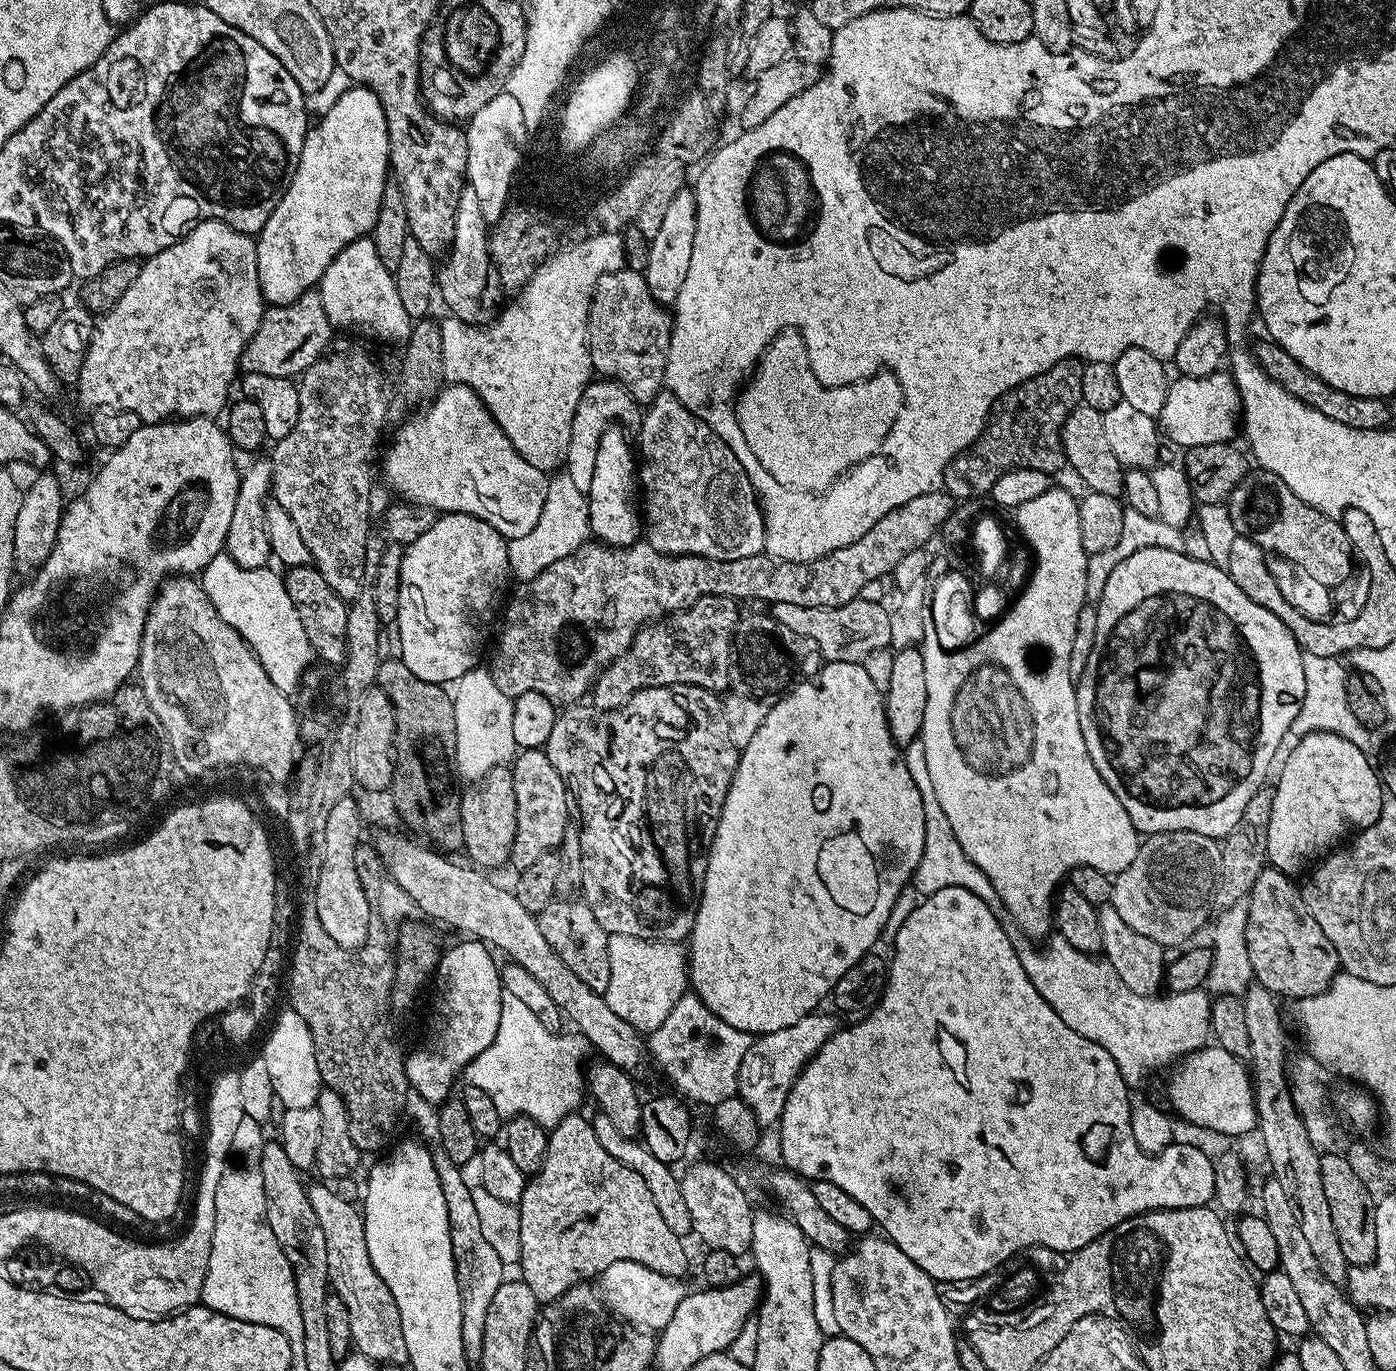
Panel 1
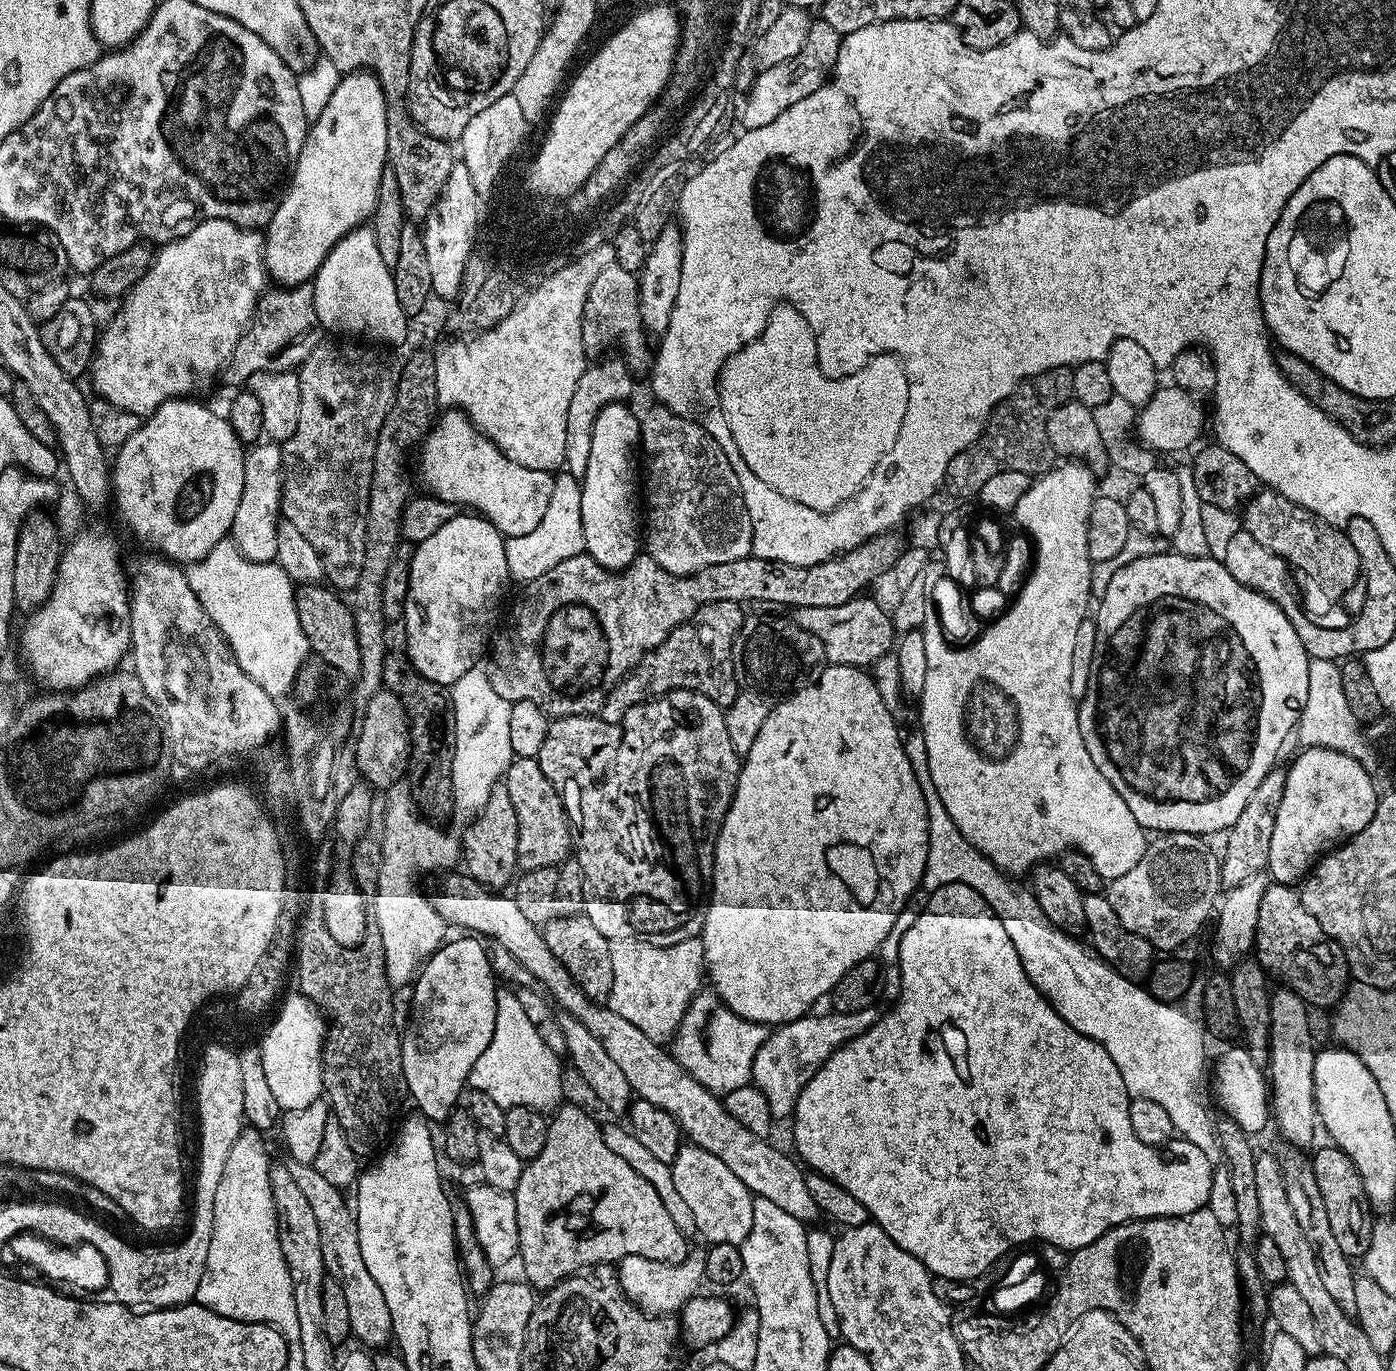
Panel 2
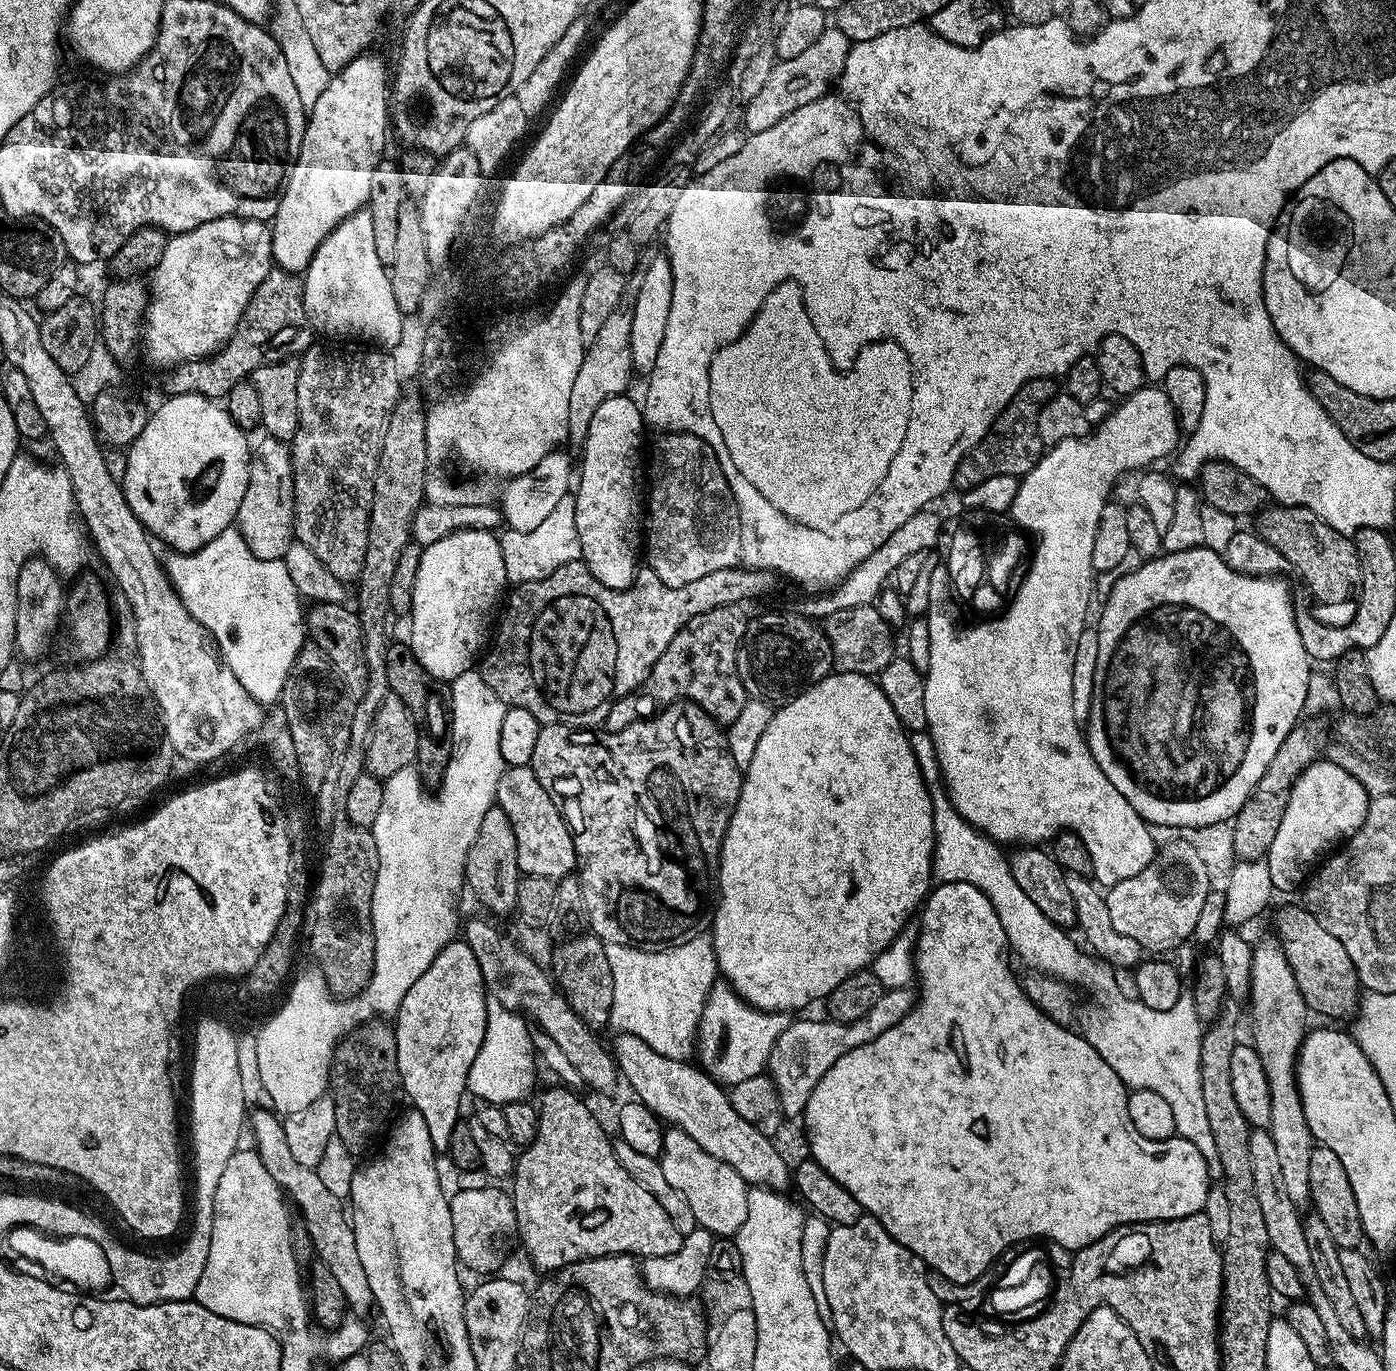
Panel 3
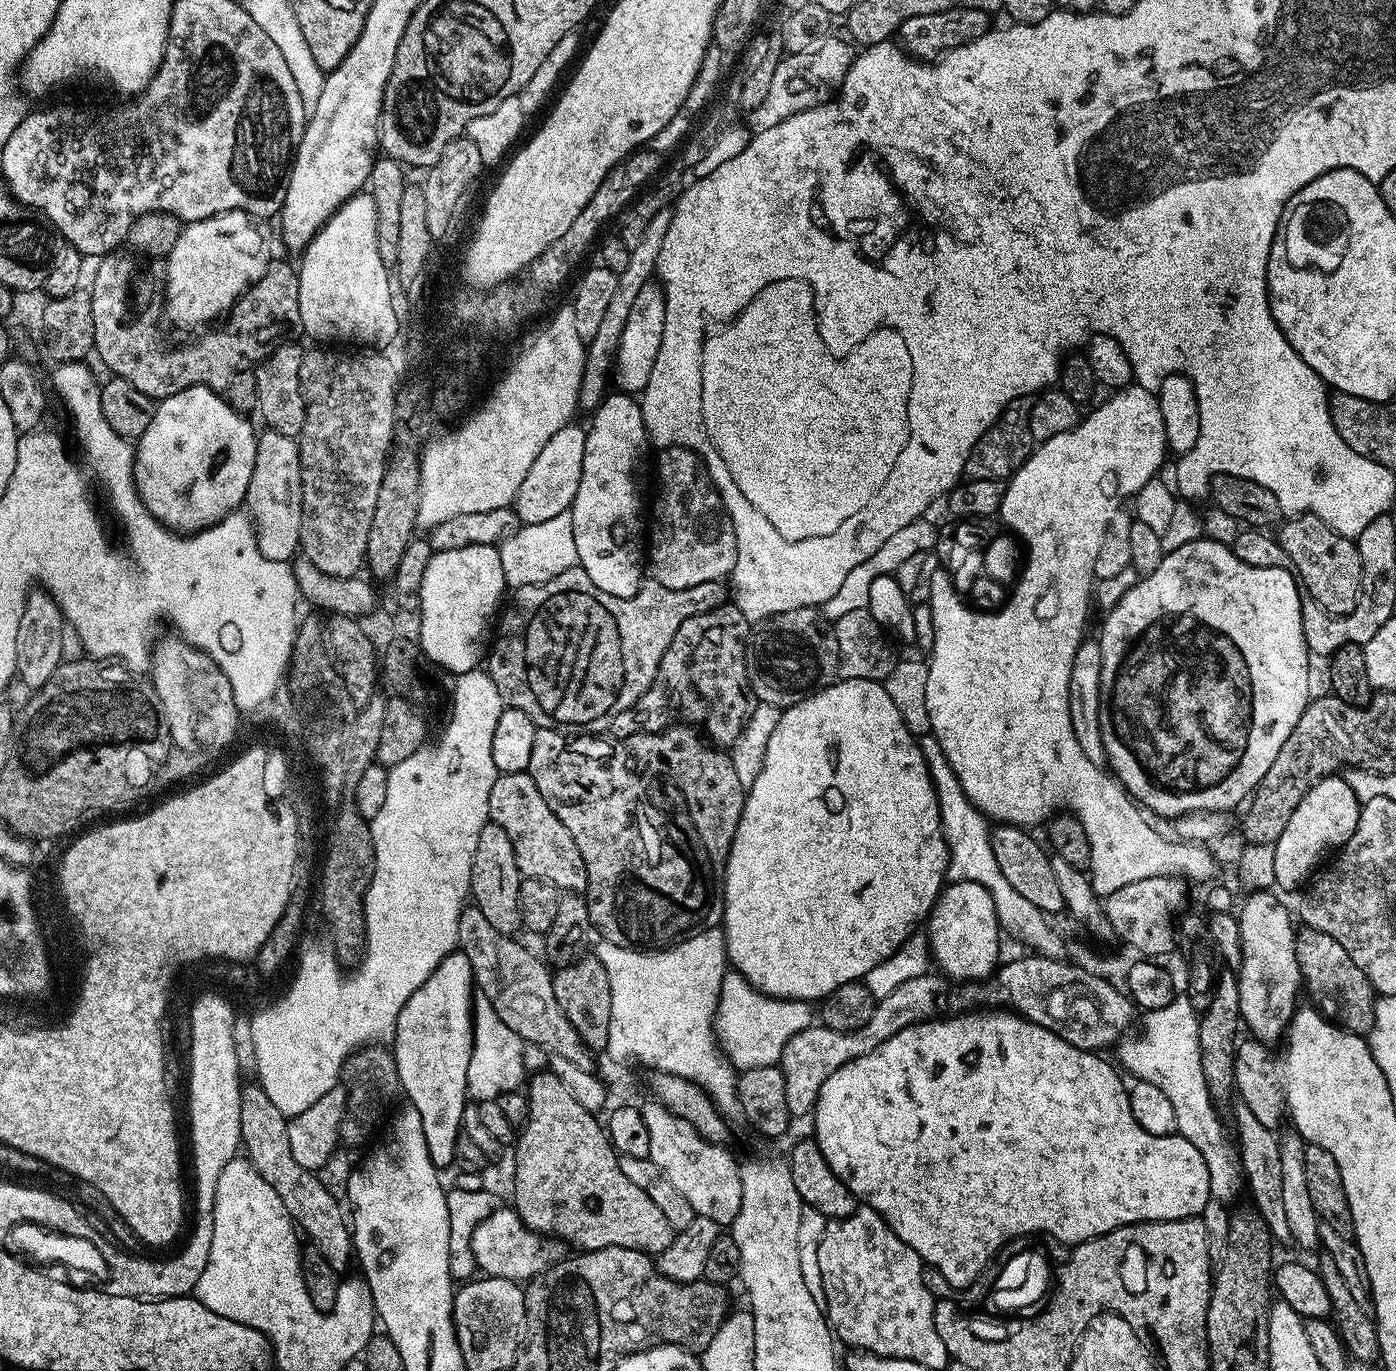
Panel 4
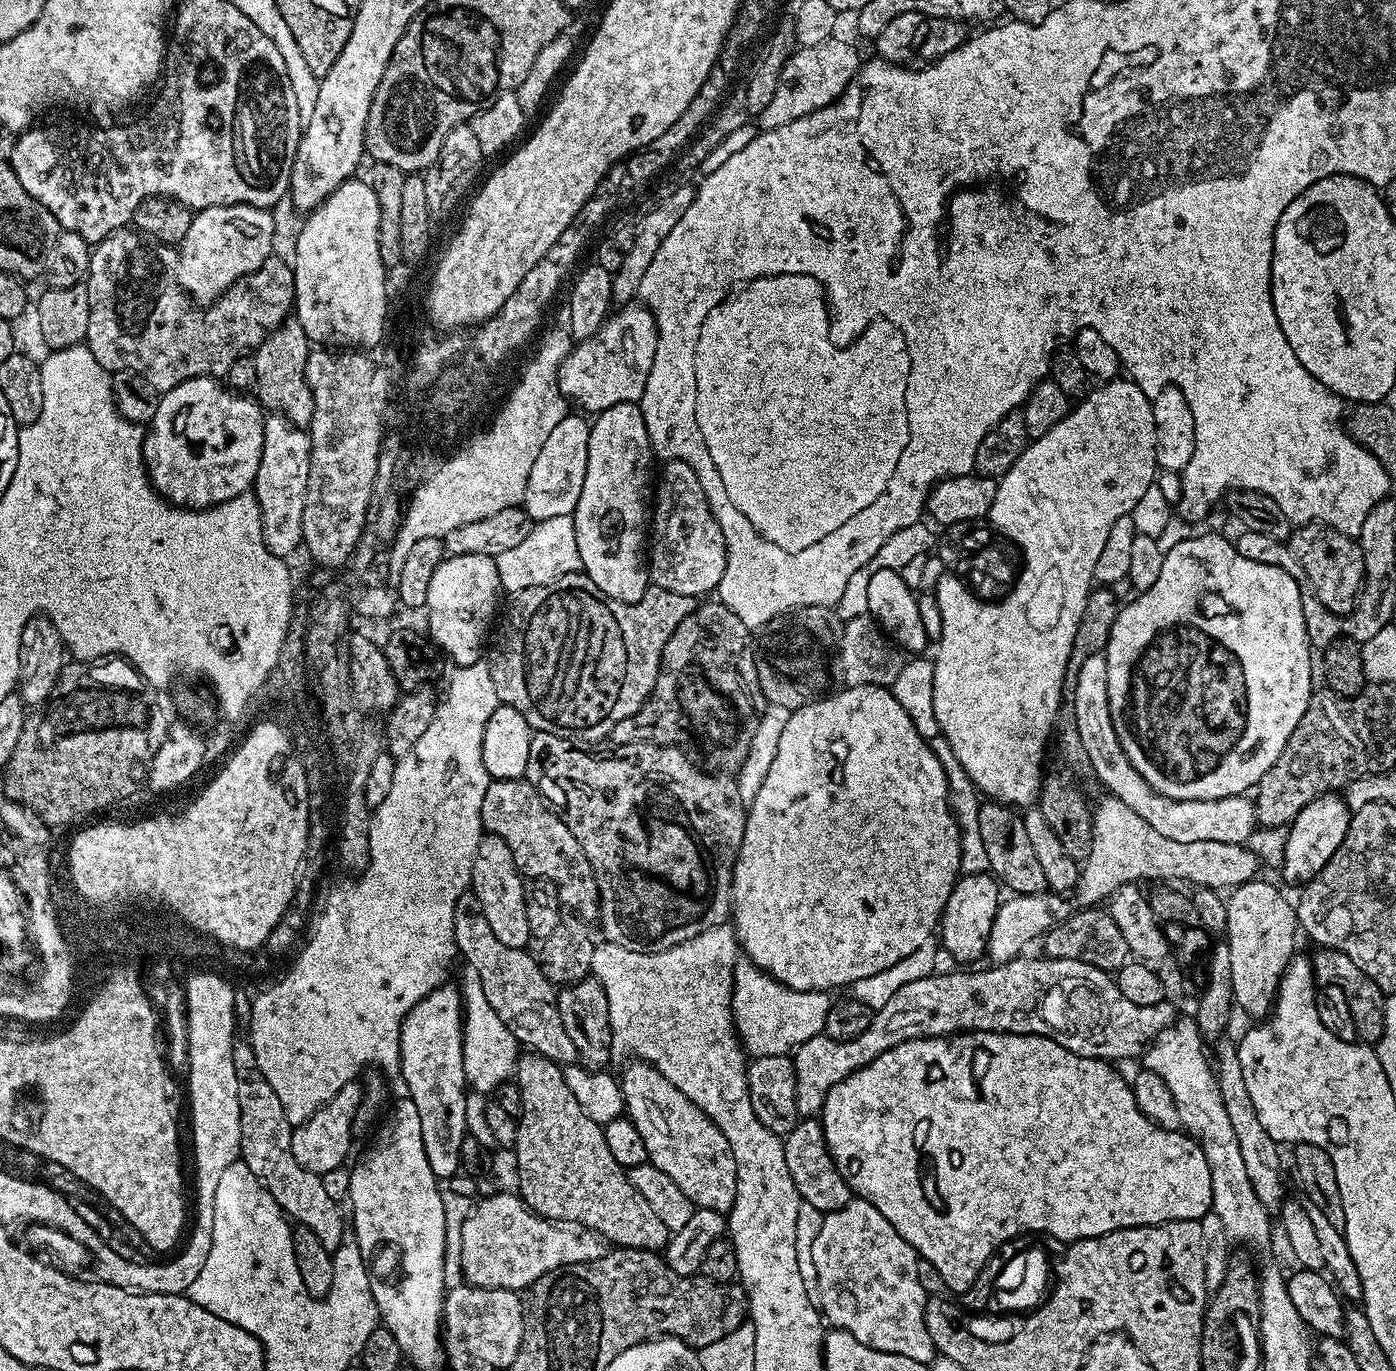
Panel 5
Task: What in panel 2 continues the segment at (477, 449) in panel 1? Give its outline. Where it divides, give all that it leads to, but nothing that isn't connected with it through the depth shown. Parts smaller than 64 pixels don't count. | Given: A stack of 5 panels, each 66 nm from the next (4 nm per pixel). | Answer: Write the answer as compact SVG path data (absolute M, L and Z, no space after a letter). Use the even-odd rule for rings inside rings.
M448 410L443 414L418 448L420 480L428 487L425 489L433 496L483 516L506 538L530 534L542 522L542 514L546 514L555 475L518 466L518 462L506 458L504 451L479 432L463 412Z

